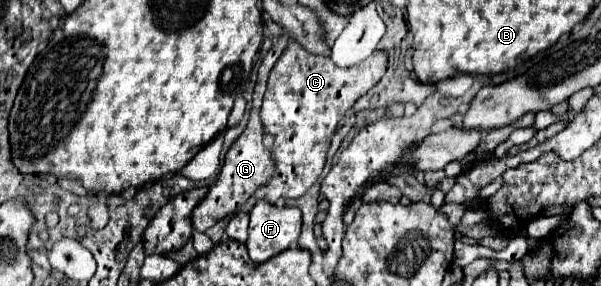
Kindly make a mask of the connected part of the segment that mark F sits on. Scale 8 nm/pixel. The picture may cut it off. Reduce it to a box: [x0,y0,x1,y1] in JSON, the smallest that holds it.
[246,203,302,263]

